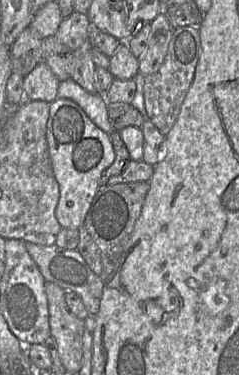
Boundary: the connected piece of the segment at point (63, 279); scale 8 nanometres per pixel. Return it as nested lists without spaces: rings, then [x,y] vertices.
[[[25,242],[25,246],[38,265],[46,282],[55,283],[65,291],[77,293],[82,299],[89,315],[96,316],[99,311],[105,282],[94,273],[77,249],[68,250],[60,248],[55,244],[43,246],[31,242]]]

